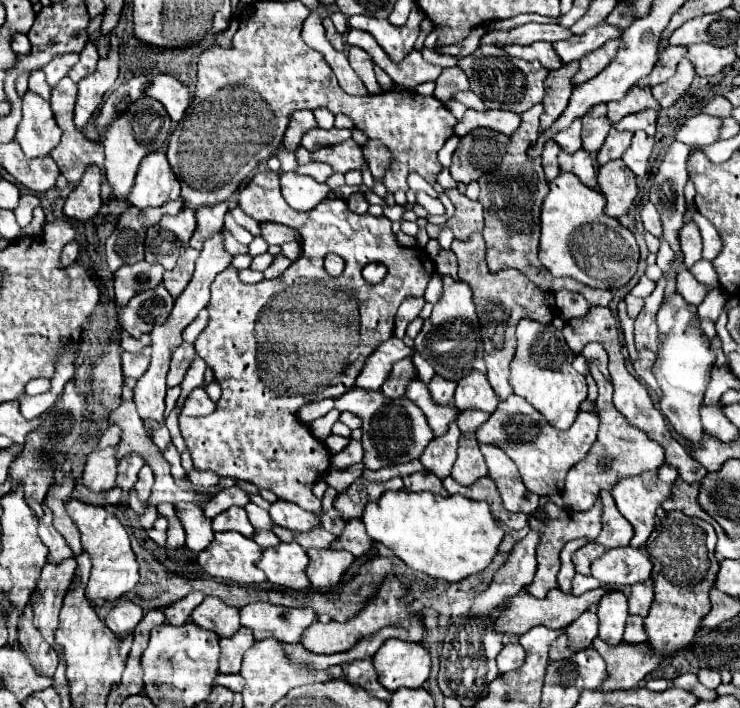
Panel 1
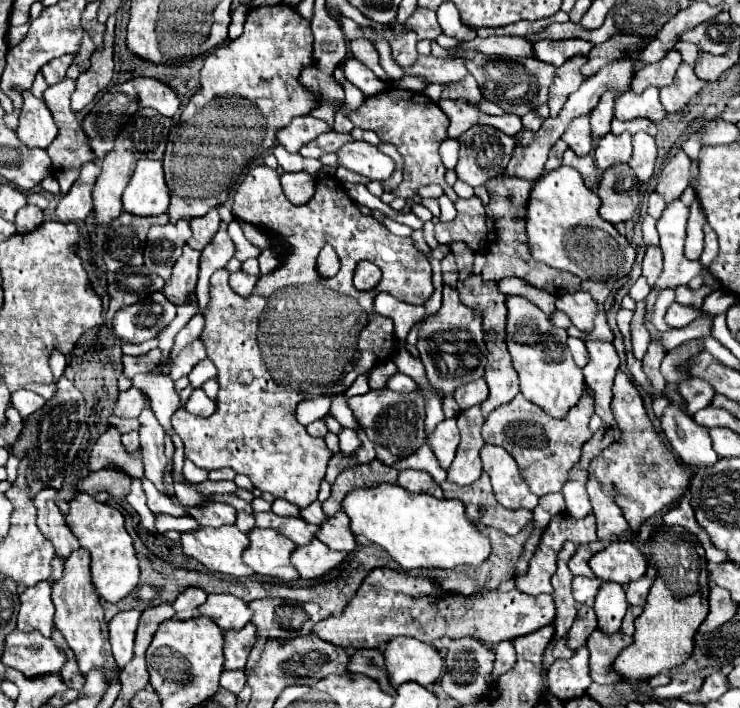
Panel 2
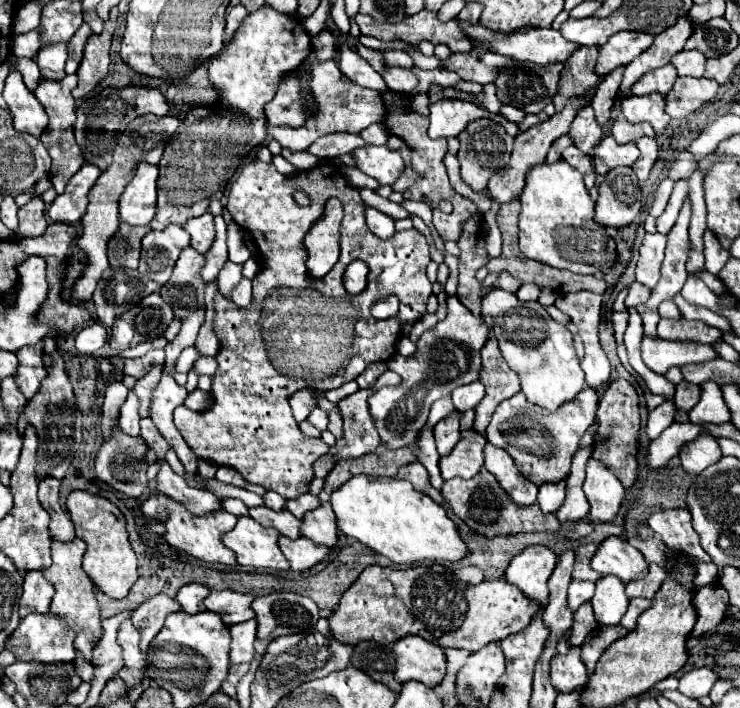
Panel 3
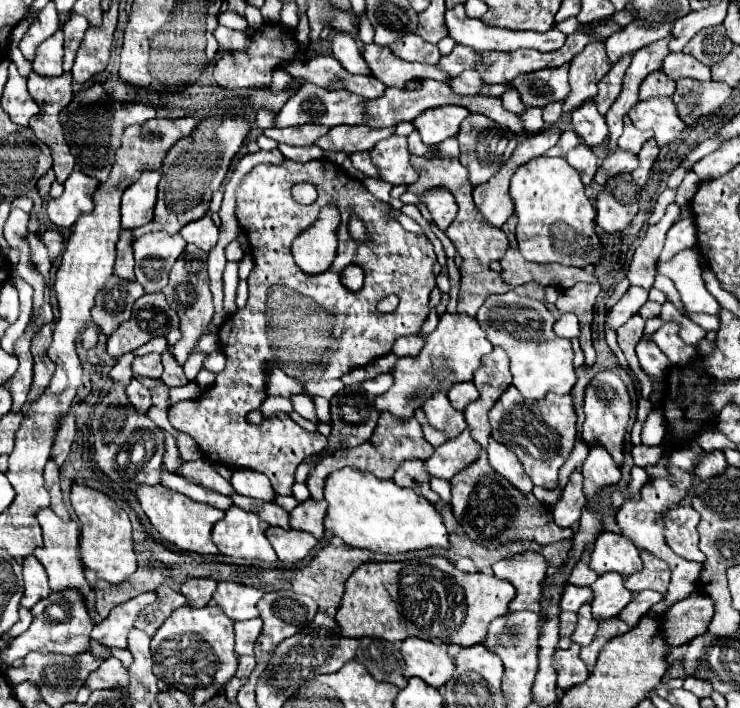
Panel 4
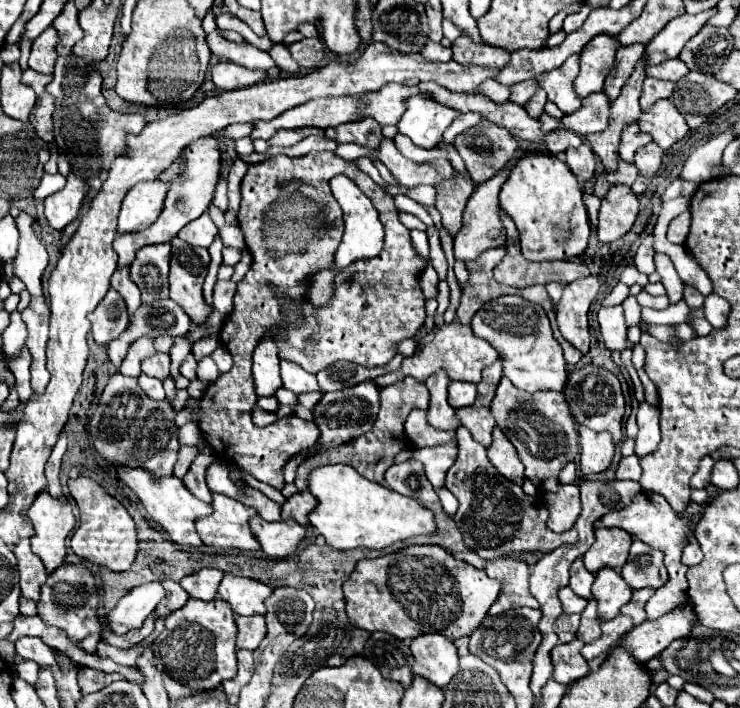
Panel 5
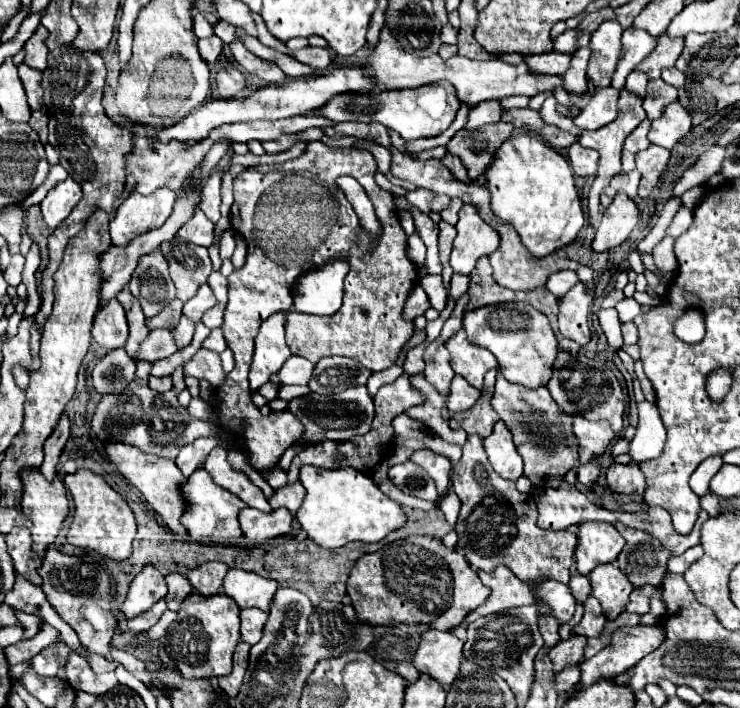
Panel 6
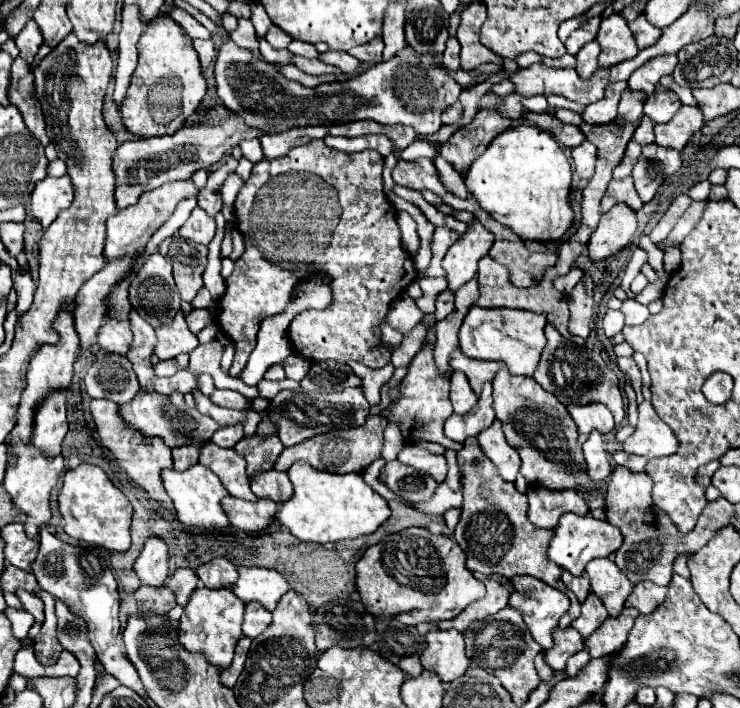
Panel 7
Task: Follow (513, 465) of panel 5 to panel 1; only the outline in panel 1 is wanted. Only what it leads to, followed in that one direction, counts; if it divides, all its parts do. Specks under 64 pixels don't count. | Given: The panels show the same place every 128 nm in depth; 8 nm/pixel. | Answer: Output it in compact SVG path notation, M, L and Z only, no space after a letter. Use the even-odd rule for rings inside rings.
M480 444L480 452L484 454L484 460L490 470L490 478L498 486L506 510L534 514L540 504L540 498L530 496L530 492L526 490L518 470L516 470L516 464L498 446Z

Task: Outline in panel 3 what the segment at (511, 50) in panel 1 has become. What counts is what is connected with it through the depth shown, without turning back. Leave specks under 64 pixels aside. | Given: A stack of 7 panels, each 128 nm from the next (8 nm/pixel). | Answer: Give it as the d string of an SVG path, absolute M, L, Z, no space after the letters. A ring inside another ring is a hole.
M422 10L422 12L414 14L414 16L406 16L402 22L396 22L396 24L378 22L378 20L374 20L372 16L366 16L366 14L356 14L354 20L358 22L362 34L374 36L374 38L384 40L384 42L402 40L402 42L408 42L408 44L420 44L422 40L428 40L432 44L446 44L452 52L470 52L470 50L474 50L468 34L458 26L458 22L440 22L436 18L436 14L428 12L428 10Z

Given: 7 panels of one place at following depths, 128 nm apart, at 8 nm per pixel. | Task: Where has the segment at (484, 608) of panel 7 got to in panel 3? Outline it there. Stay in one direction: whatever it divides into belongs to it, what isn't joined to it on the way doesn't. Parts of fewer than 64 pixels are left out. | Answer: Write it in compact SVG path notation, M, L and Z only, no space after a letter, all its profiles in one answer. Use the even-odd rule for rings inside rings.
M536 544L512 558L504 578L510 584L518 586L528 598L538 600L542 606L546 606L548 604L546 582L556 566L556 560L558 560L558 554L554 554L548 546Z

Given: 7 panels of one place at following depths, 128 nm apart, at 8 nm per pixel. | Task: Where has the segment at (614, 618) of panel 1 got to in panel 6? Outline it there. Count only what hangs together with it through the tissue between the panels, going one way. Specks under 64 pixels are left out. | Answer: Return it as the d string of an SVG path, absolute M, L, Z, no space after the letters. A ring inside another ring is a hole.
M616 564L596 566L590 574L590 582L592 582L592 596L598 598L598 602L602 604L604 616L608 620L614 620L628 604L628 596L634 590L632 584L628 582L626 576L620 574Z

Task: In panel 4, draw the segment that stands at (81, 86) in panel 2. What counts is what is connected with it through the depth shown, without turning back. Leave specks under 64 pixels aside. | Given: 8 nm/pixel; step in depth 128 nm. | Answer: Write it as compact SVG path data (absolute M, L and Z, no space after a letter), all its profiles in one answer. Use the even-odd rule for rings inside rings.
M104 18L102 28L88 28L72 68L72 76L78 86L88 82L94 74L104 72L110 58L112 32L116 28L116 20L118 18Z

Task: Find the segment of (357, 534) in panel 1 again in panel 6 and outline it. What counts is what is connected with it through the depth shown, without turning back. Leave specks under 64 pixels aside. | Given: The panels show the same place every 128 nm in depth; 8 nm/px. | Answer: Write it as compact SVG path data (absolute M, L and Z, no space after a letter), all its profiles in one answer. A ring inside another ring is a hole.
M296 482L296 484L286 484L284 488L278 488L274 492L274 496L270 498L270 504L274 510L278 508L288 508L292 514L298 512L298 508L302 506L302 500L306 496L306 488Z

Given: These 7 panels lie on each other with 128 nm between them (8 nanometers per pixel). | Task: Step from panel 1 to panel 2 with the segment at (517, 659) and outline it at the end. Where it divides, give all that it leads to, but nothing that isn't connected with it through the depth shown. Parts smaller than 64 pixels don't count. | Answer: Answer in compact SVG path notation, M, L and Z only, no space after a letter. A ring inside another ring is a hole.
M504 640L494 646L496 662L494 662L494 678L498 678L502 672L508 672L516 664L516 650L510 640Z

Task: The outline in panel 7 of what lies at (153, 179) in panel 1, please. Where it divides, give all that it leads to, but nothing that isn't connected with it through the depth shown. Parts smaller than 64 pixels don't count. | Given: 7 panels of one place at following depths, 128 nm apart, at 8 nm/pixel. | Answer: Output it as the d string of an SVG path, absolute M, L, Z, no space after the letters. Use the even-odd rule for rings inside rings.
M186 180L186 182L168 182L152 192L144 192L144 196L140 196L138 204L134 206L128 206L124 210L118 210L114 216L108 218L108 236L106 236L106 248L104 248L104 256L106 260L112 260L112 258L120 258L128 252L134 252L138 248L142 248L148 238L172 216L176 204L182 200L182 198L188 198L192 194L198 194L196 186L192 184L192 180Z

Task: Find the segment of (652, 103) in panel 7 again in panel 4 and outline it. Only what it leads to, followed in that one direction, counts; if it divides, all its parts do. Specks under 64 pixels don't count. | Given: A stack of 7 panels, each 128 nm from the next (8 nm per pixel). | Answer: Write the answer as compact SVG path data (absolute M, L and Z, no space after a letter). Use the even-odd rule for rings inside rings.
M652 72L644 82L640 84L640 98L652 98L652 96L672 96L676 88L676 82L668 78L664 72Z

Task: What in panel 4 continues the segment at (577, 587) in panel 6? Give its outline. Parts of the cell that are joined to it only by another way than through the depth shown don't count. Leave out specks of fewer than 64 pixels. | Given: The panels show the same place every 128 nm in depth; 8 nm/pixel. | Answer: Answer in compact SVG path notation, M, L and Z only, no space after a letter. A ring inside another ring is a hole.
M592 544L586 546L586 550L584 550L582 556L578 558L576 566L572 568L572 572L570 572L570 576L568 576L568 582L570 582L570 584L590 586L590 584L598 578L598 574L596 574L594 570L590 570L590 566L588 566L588 562L590 562L590 552L592 552Z

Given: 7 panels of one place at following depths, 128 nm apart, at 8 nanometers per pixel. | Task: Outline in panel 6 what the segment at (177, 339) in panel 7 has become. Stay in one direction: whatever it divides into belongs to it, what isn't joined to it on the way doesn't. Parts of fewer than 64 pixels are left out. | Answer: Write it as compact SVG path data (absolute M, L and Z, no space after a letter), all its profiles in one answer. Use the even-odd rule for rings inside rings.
M158 328L158 330L152 330L148 334L148 338L140 344L140 348L136 352L136 360L138 362L156 362L156 360L168 358L176 350L178 348L174 346L174 340L172 340L170 330Z

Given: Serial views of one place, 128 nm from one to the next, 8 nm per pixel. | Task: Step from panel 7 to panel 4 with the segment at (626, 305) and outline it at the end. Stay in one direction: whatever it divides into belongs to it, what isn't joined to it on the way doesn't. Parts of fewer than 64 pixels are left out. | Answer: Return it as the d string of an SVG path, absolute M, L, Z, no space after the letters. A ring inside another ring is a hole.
M634 314L624 326L618 328L618 344L620 344L620 348L622 348L622 352L628 360L628 366L632 370L632 374L640 382L642 396L648 398L650 392L652 392L652 382L650 382L650 376L640 368L640 362L638 362L636 352L634 352L634 346L642 338L642 332L644 332L644 318L640 314Z

